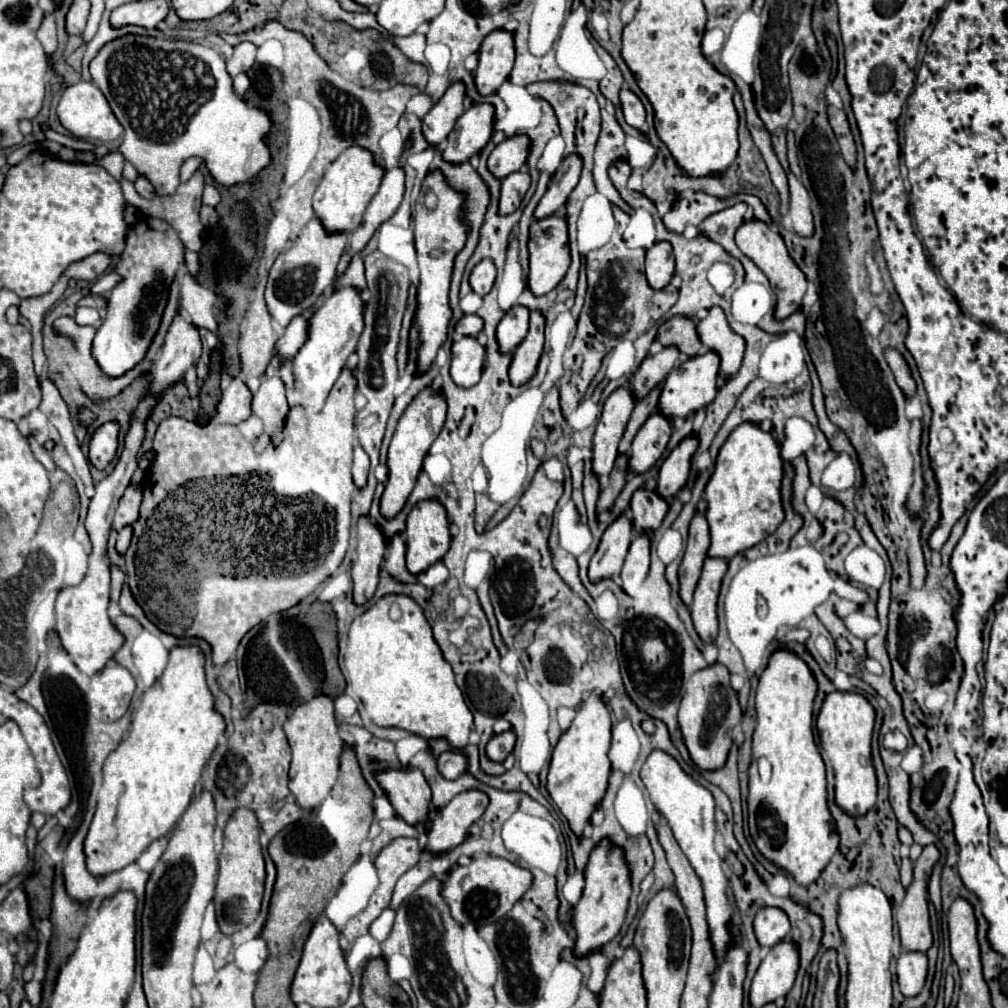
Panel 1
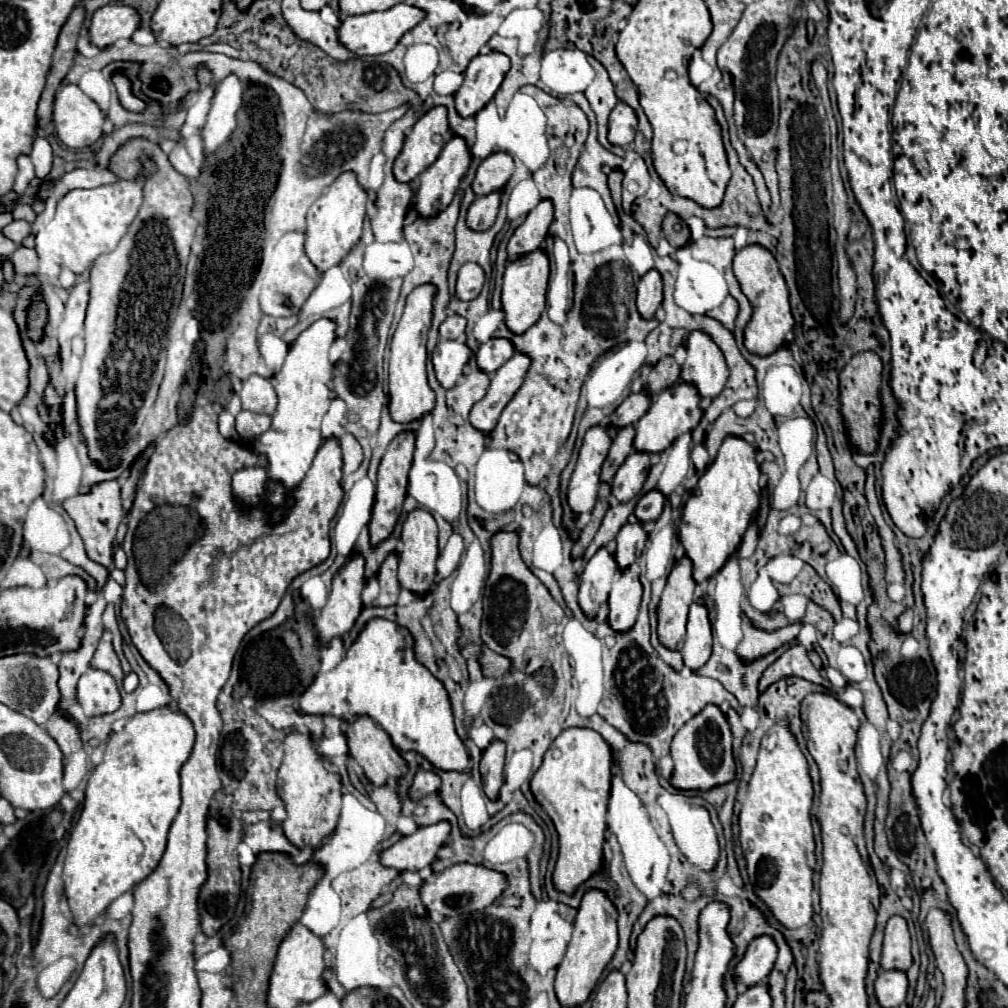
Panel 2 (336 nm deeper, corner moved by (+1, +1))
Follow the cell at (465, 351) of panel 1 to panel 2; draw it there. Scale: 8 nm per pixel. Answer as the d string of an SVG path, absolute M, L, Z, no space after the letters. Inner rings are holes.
M439 341L431 353L431 363L435 369L435 377L441 387L451 389L461 375L463 365L469 361L471 349L459 341Z

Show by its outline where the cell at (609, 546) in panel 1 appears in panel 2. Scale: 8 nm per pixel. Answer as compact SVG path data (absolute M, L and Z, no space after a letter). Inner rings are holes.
M605 547L599 549L585 565L585 571L579 577L579 595L577 595L579 607L585 613L585 617L595 619L599 607L607 603L609 585L615 571L617 571L615 559Z

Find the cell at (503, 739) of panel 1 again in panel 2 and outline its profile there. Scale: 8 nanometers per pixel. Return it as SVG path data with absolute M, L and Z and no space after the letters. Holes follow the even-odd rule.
M493 741L481 757L481 781L485 795L495 801L503 785L503 761L505 761L505 743Z

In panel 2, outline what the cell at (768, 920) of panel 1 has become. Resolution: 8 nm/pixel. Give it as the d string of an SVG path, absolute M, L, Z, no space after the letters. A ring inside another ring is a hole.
M763 935L749 943L743 959L733 969L733 979L737 985L759 985L767 981L777 959L777 947L771 937Z

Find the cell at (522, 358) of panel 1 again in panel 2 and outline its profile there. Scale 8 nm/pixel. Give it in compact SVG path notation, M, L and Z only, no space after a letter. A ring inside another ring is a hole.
M515 353L501 369L491 375L491 383L485 397L477 401L469 413L469 421L477 431L491 433L491 429L495 429L503 407L513 399L513 395L521 387L529 363L529 357Z

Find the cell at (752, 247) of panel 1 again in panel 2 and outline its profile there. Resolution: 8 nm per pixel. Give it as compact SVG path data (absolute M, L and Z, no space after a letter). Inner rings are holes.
M747 245L737 251L733 259L733 273L739 281L743 295L749 299L753 307L753 315L745 327L745 347L755 355L771 355L779 347L785 345L787 333L793 329L793 315L789 307L789 293L785 281L781 281L781 273L775 257L763 249L761 245Z

